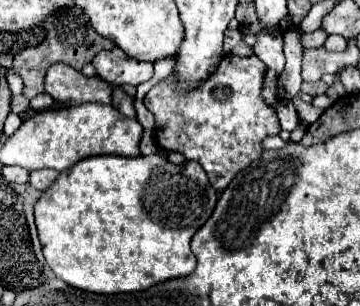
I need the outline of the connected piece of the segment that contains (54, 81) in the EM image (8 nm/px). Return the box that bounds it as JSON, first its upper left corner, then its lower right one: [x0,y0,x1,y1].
[45,62,111,106]

